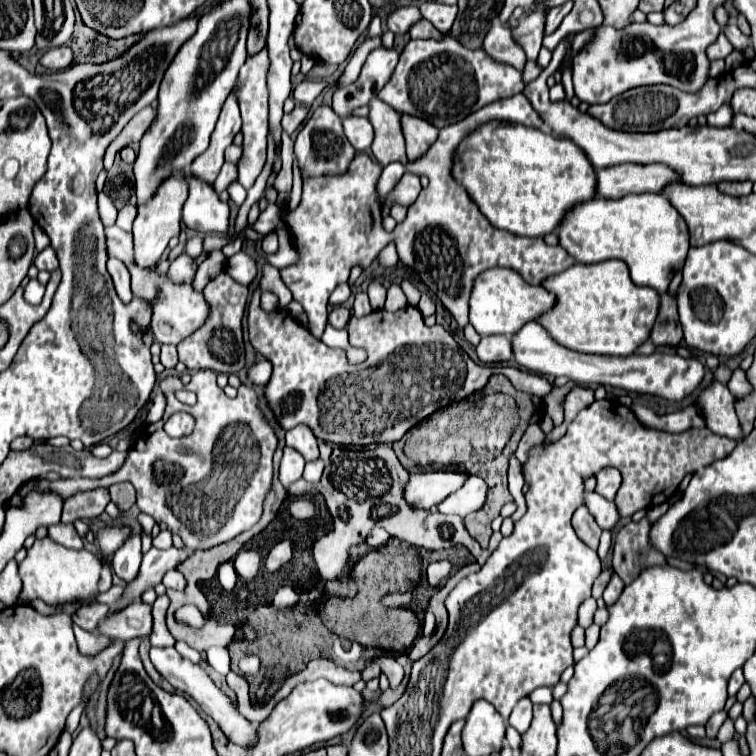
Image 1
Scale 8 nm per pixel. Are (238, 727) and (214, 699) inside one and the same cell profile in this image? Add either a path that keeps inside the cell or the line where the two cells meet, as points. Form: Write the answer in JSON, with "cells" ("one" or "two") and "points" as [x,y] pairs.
{"cells":"one","points":[[226,713]]}

